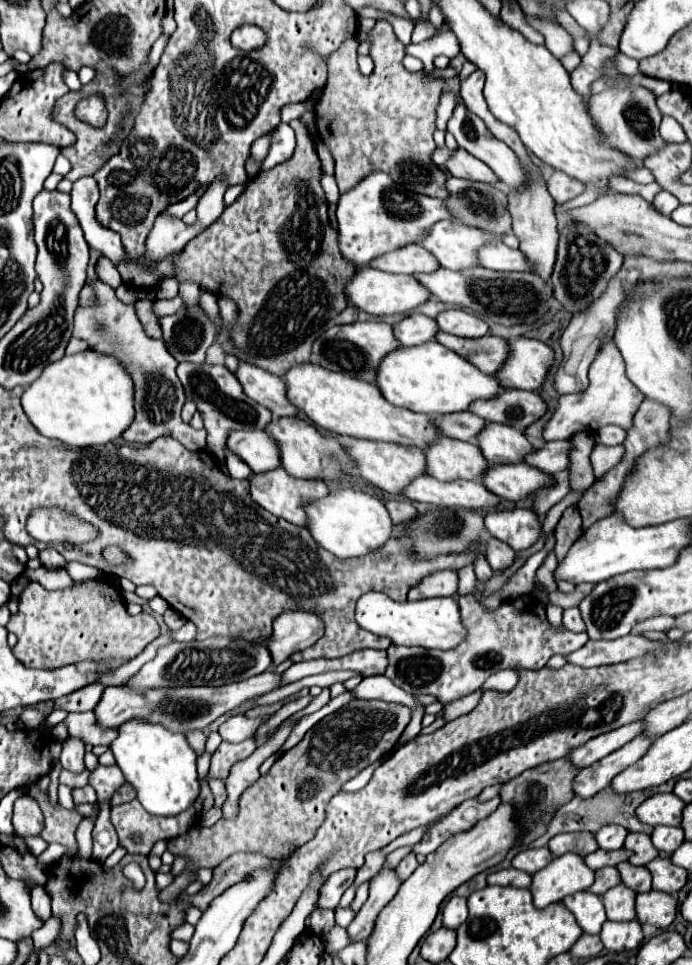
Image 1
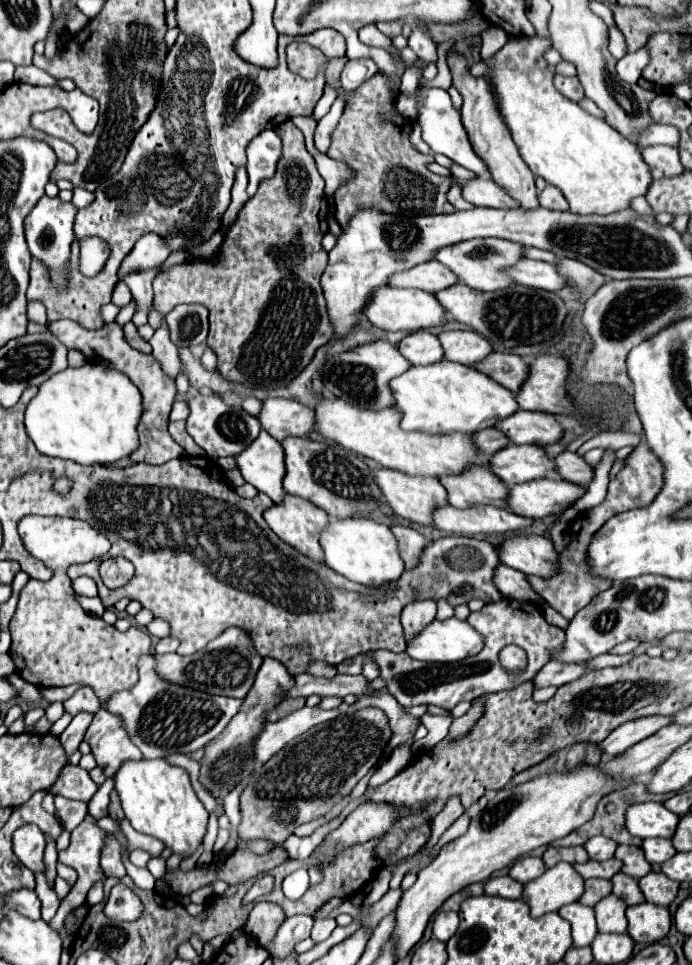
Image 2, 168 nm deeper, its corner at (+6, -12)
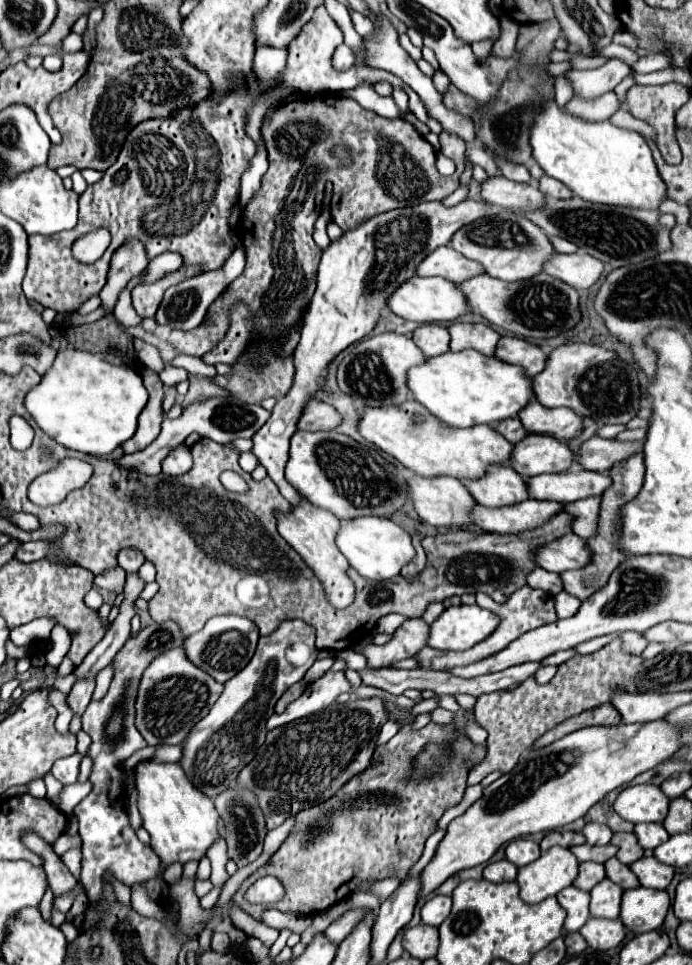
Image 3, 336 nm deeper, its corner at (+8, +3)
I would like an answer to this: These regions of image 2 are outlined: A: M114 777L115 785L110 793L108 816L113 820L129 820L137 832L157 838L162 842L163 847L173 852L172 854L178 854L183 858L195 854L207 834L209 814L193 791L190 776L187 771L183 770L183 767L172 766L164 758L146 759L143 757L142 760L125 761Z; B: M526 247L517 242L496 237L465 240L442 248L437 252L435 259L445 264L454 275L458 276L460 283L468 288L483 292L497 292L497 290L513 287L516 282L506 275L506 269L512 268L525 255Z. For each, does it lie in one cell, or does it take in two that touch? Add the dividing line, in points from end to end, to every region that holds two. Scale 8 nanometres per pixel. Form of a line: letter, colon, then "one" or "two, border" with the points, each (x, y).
A: two, border (114, 788), (120, 803), (125, 818)
B: one

